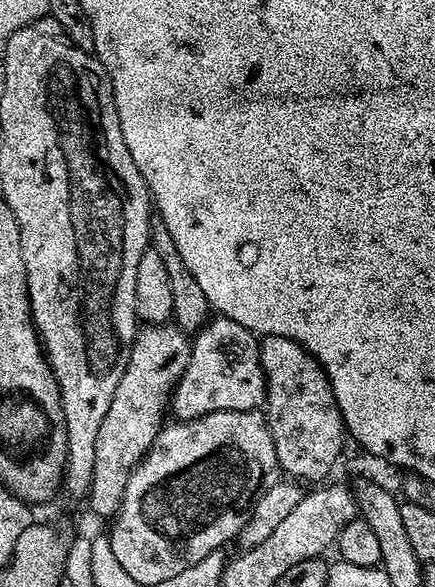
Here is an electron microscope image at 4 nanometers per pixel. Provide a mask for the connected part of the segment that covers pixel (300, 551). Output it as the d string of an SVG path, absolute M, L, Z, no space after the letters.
M321 484L310 492L302 493L299 504L282 522L276 526L275 532L271 532L273 546L283 546L283 558L320 558L337 541L339 532L347 523L358 517L357 500L353 497L353 491L346 486L329 486Z

